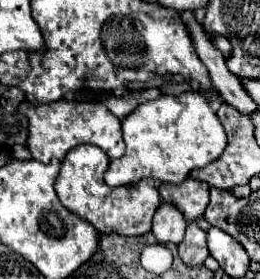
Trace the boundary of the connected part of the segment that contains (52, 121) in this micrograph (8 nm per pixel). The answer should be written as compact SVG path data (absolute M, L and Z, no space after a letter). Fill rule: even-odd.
M23 101L21 113L29 119L27 147L33 159L41 163L49 163L53 157L61 161L67 155L67 151L83 143L101 147L109 159L117 159L125 153L125 143L121 137L121 121L101 103L53 101L45 105L29 105L29 101Z

